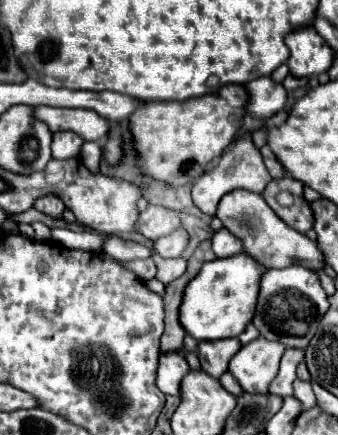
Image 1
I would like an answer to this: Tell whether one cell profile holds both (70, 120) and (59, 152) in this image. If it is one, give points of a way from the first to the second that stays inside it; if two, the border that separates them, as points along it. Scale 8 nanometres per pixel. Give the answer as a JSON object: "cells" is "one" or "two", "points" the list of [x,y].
{"cells":"two","points":[[53,133],[59,131],[72,131],[74,132],[74,134],[81,136],[81,139],[84,139],[85,141]]}

